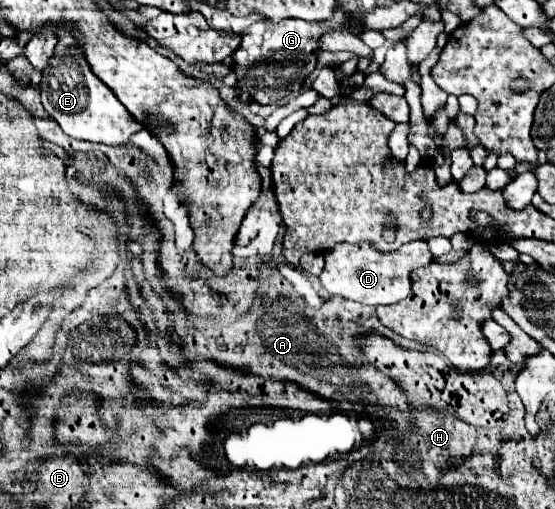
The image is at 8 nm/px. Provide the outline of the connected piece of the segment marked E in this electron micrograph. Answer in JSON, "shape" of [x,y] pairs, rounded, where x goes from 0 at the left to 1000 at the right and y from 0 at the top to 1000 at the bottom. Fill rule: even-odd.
{"shape":[[[105,59],[105,86],[97,90],[97,110],[86,118],[86,130],[76,141],[76,208],[79,216],[108,244],[115,263],[141,275],[184,279],[198,287],[231,283],[234,263],[249,259],[259,244],[249,240],[227,208],[162,141],[148,86],[130,59]]]}

